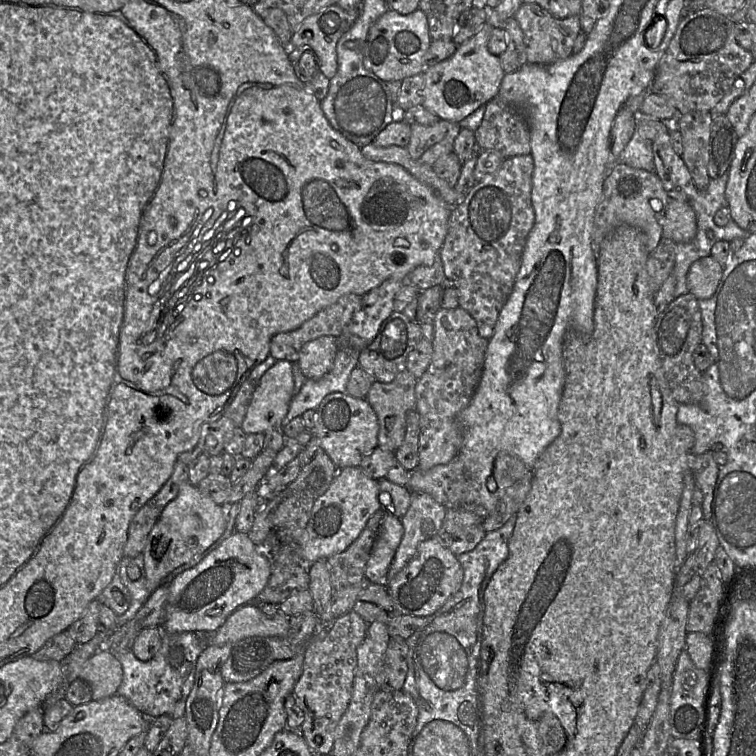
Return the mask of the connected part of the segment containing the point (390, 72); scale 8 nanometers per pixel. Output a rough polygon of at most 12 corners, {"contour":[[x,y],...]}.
{"contour":[[389,9],[369,30],[364,67],[385,82],[424,73],[421,9]]}

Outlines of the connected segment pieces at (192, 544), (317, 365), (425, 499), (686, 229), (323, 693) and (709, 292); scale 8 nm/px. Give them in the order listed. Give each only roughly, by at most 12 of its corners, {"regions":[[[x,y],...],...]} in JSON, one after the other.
{"regions":[[[190,482],[166,505],[143,551],[147,588],[224,533],[224,505]],[[337,337],[307,342],[298,365],[307,379],[328,373],[338,351]],[[413,493],[401,517],[404,533],[388,580],[411,560],[418,545],[440,530],[446,507]],[[671,199],[661,220],[663,237],[694,241],[694,209]],[[354,610],[319,628],[293,688],[298,730],[331,754],[368,623]],[[711,255],[689,269],[687,286],[697,300],[711,298],[724,267]]]}

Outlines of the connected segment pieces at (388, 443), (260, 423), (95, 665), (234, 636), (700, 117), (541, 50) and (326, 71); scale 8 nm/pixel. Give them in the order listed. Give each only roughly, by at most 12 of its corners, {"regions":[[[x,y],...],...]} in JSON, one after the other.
{"regions":[[[408,369],[372,383],[366,400],[378,417],[380,448],[402,445],[407,413],[416,409]],[[292,362],[256,385],[240,427],[282,429],[294,395]],[[98,651],[79,678],[92,700],[117,694],[123,678],[119,660]],[[257,606],[235,610],[211,644],[249,637],[285,637],[290,617],[265,615]],[[701,111],[676,117],[681,157],[698,190],[710,182],[712,118]],[[523,3],[514,18],[527,63],[549,65],[572,55],[580,16],[557,19]],[[328,6],[301,23],[290,47],[312,51],[331,79],[337,42],[360,7]]]}

